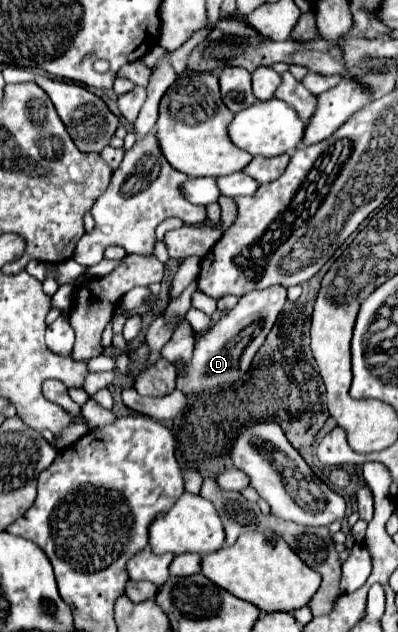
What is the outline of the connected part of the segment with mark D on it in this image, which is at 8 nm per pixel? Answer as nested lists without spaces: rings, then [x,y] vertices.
[[[270,286],[264,290],[254,290],[250,294],[244,294],[230,312],[222,314],[210,330],[206,330],[196,338],[190,360],[174,362],[178,372],[176,390],[180,390],[184,396],[192,396],[206,390],[232,386],[244,380],[258,348],[264,344],[268,332],[272,330],[284,302],[286,302],[284,286]]]

